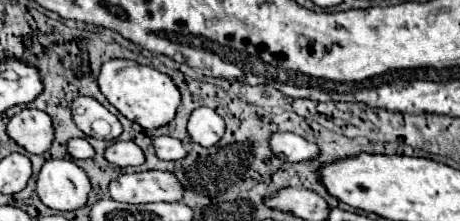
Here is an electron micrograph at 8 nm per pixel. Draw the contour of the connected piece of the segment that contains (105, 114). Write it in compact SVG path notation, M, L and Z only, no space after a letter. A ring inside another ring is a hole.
M79 96L79 98L73 102L71 110L73 110L73 120L75 120L75 124L77 124L87 136L97 136L97 132L93 130L93 124L95 124L97 120L105 120L105 122L111 126L111 130L109 130L109 134L105 136L105 140L117 140L119 134L123 132L121 122L117 120L117 116L111 114L107 108L103 108L95 98Z

